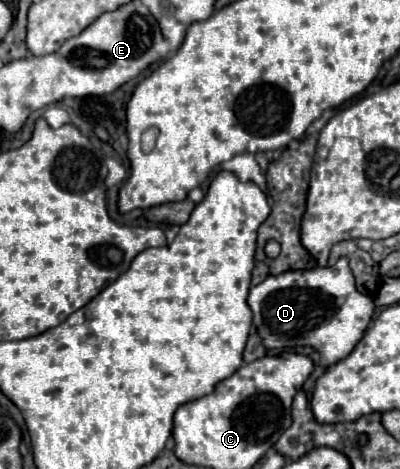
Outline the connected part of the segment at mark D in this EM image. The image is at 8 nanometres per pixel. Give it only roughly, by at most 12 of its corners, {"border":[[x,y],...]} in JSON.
{"border":[[335,266],[269,274],[247,304],[265,348],[311,346],[329,368],[373,300]]}

